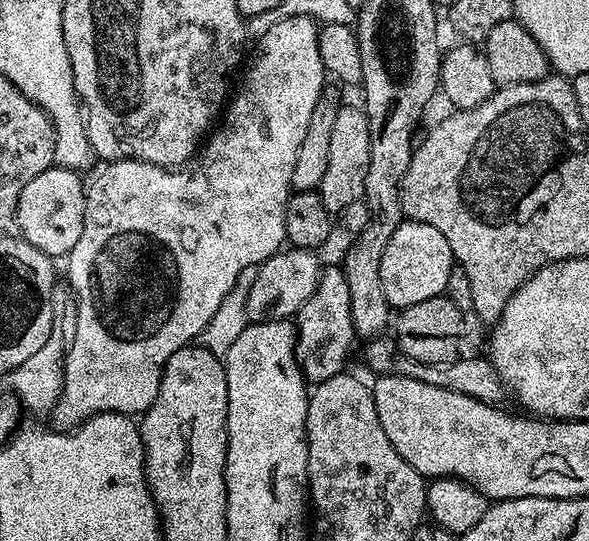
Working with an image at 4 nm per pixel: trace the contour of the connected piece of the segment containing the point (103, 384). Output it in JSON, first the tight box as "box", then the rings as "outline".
{"box":[51,17,327,431],"outline":[[[291,17],[283,19],[282,22],[276,23],[275,27],[268,31],[256,42],[255,47],[258,49],[257,58],[248,65],[244,70],[243,76],[240,78],[239,84],[236,86],[235,92],[232,94],[231,100],[228,102],[227,108],[229,110],[225,113],[225,122],[218,124],[216,128],[208,134],[207,140],[202,144],[199,152],[194,156],[193,160],[180,167],[166,167],[163,165],[156,165],[147,161],[114,161],[104,166],[105,170],[98,175],[92,182],[88,182],[85,190],[85,214],[83,215],[83,235],[79,235],[79,243],[75,243],[73,250],[67,255],[67,262],[69,261],[69,281],[67,280],[68,288],[71,290],[73,297],[77,300],[77,322],[75,323],[75,339],[67,347],[65,355],[65,378],[61,381],[61,393],[57,397],[57,401],[51,410],[53,416],[52,428],[57,431],[72,431],[77,426],[82,425],[88,421],[90,417],[94,417],[97,413],[124,413],[126,415],[144,415],[151,407],[151,403],[155,403],[155,399],[159,393],[159,383],[161,382],[161,372],[167,363],[167,359],[171,359],[171,355],[175,355],[175,351],[179,351],[183,346],[196,342],[198,337],[203,332],[211,321],[211,317],[215,315],[224,299],[227,297],[227,291],[231,291],[235,287],[236,280],[244,269],[251,269],[260,267],[269,257],[274,257],[276,253],[286,244],[285,236],[285,212],[293,189],[293,172],[295,171],[295,155],[299,155],[299,146],[303,144],[303,135],[307,135],[307,122],[311,120],[311,111],[315,111],[315,102],[319,100],[319,95],[323,91],[323,87],[327,83],[327,70],[323,59],[319,55],[319,47],[317,46],[317,35],[319,32],[319,25],[313,18],[306,17]]]}

